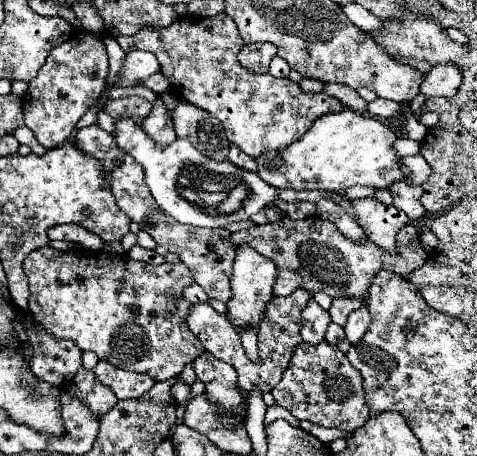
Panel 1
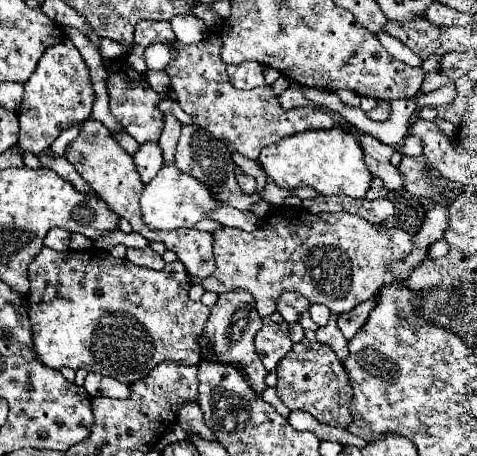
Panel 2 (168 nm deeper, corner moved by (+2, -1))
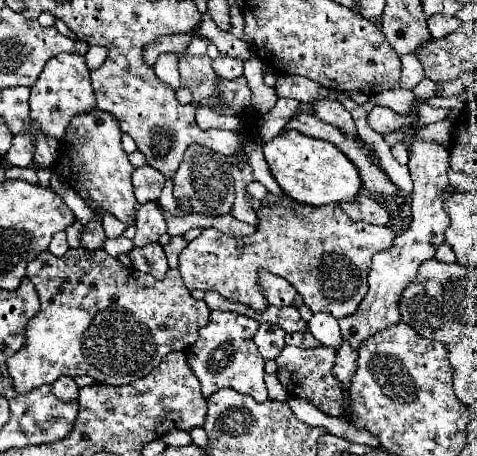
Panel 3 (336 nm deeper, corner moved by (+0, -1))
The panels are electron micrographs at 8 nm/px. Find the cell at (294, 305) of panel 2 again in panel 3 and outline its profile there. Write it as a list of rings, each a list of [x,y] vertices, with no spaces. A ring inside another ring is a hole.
[[[259,272],[259,282],[261,282],[263,294],[271,306],[291,306],[297,298],[297,290],[287,280],[283,280],[275,274]]]

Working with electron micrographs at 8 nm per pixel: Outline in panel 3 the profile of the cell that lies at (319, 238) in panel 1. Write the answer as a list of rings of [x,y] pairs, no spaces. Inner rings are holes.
[[[273,194],[261,204],[255,234],[235,238],[217,228],[207,228],[183,248],[179,254],[179,272],[185,286],[189,290],[215,290],[231,302],[265,310],[259,270],[267,270],[289,280],[313,312],[327,312],[335,318],[351,316],[367,294],[367,274],[373,254],[391,248],[397,232],[389,226],[355,222],[343,214],[339,204],[317,208]]]

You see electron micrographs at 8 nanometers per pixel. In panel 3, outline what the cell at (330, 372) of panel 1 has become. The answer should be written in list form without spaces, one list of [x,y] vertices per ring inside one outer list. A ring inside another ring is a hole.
[[[285,346],[279,354],[277,362],[277,378],[285,386],[289,396],[309,400],[315,408],[325,412],[327,416],[343,416],[343,386],[333,374],[333,362],[335,362],[335,348],[317,346],[317,348],[297,348],[297,346]]]

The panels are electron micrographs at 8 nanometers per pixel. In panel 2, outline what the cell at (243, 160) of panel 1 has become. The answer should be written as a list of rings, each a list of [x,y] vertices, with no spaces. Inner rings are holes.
[[[235,168],[235,178],[237,178],[237,184],[239,188],[243,190],[243,194],[255,194],[255,178],[253,176],[247,176],[243,174],[241,168]]]

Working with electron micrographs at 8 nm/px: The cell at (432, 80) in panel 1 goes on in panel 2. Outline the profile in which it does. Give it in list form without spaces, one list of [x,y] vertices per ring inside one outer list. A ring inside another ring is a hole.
[[[435,70],[435,72],[431,72],[431,74],[425,76],[425,82],[423,82],[423,86],[421,86],[421,92],[425,92],[425,94],[427,94],[427,92],[433,92],[433,90],[445,86],[447,82],[449,82],[447,74],[445,74],[443,70]]]

